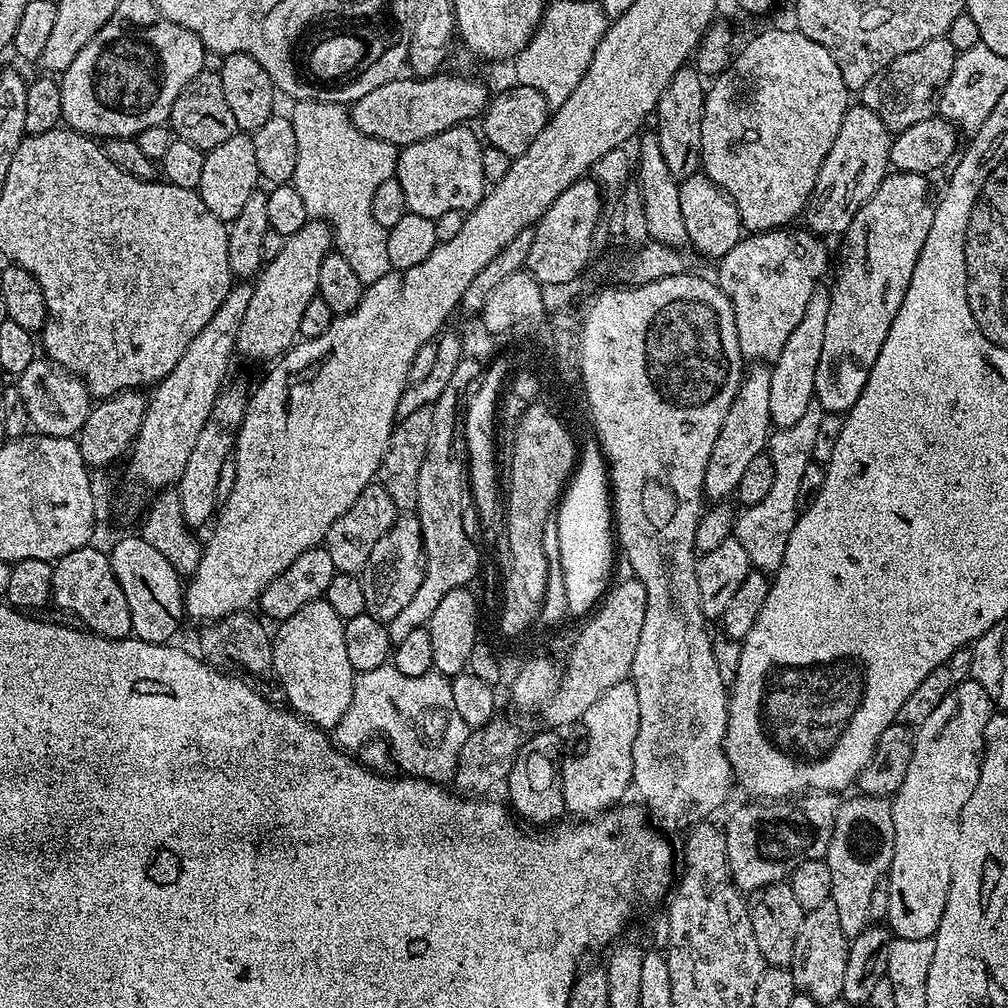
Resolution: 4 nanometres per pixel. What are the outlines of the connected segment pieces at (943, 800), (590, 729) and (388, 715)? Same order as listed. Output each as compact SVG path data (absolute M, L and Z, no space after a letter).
M971 678L953 683L950 694L938 702L938 707L930 713L926 722L918 725L914 732L914 754L910 758L910 770L902 778L902 786L891 797L894 814L894 858L888 867L888 907L887 927L893 937L933 938L942 922L946 910L946 898L950 894L950 870L954 858L954 846L958 846L958 826L962 806L974 794L980 777L980 760L984 757L984 731L994 711L993 697L978 686Z
M631 679L618 682L606 690L586 710L582 721L584 727L584 745L573 756L565 755L560 762L560 789L564 799L564 807L576 818L591 818L625 799L624 791L632 788L632 771L634 770L634 738L638 738L638 694L634 690Z
M390 662L378 666L378 670L355 673L350 706L346 714L342 714L342 718L334 729L336 747L359 750L364 745L364 741L377 736L387 740L401 773L419 776L421 780L433 782L451 781L456 774L458 753L462 750L462 745L465 744L470 731L454 707L451 685L452 681L449 677L435 670L426 674L418 674L418 678L410 678L410 674L402 674L402 670L398 670Z

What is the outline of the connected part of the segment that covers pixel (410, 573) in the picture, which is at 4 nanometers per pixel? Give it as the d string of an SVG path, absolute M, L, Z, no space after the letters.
M415 514L397 515L394 526L378 538L374 551L370 553L370 562L366 562L360 576L362 594L366 594L366 613L385 622L399 614L410 603L410 598L418 590L424 573L424 547L420 519Z

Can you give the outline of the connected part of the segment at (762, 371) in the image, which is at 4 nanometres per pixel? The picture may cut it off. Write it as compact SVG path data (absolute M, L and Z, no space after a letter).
M756 362L743 373L740 389L730 402L730 410L726 410L726 419L722 421L722 430L718 430L718 438L714 442L714 450L710 450L710 462L706 462L706 478L704 479L704 495L709 501L724 502L737 491L742 474L749 463L766 452L768 437L774 431L770 418L770 374L771 367L764 362Z

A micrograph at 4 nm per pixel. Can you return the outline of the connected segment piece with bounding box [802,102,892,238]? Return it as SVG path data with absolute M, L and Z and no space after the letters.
M856 102L849 107L842 118L842 126L838 130L838 138L834 138L834 146L830 146L830 154L826 154L826 162L818 170L818 178L814 182L812 196L808 206L802 213L802 220L809 232L821 238L839 237L854 222L854 214L878 190L878 186L889 175L888 155L892 145L892 136L888 127L874 114L874 110L865 104Z

